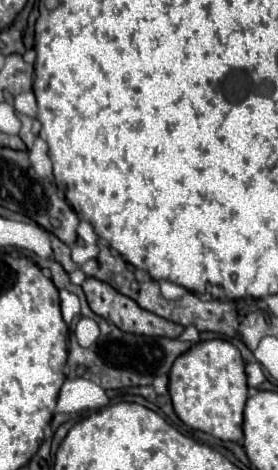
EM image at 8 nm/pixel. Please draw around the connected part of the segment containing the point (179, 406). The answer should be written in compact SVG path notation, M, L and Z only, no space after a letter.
M205 340L179 356L169 372L169 394L175 414L189 428L213 434L219 440L243 438L243 408L247 400L245 360L227 340Z

